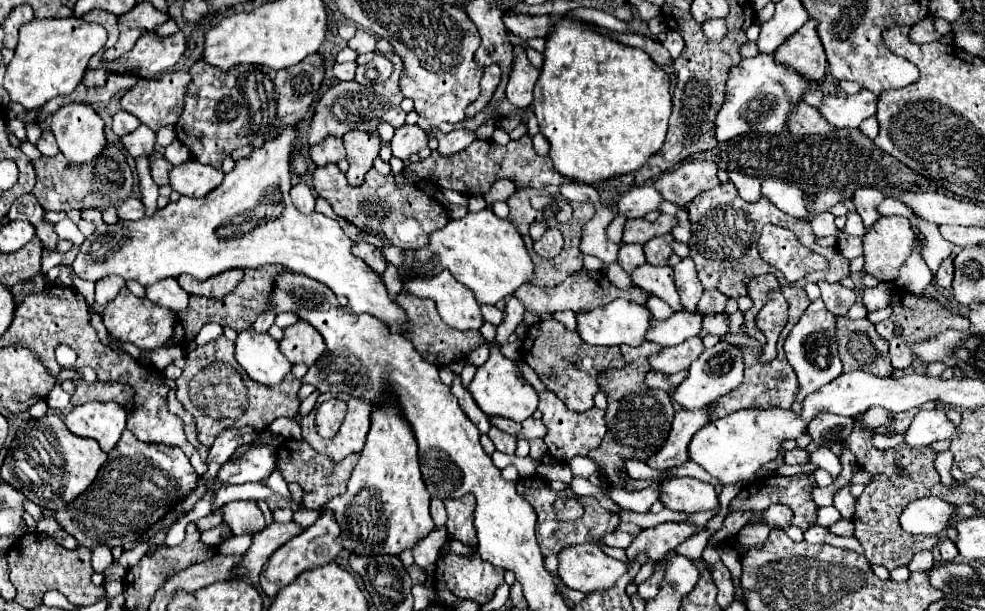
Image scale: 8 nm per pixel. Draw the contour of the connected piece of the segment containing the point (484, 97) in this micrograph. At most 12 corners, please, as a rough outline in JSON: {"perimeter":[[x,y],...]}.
{"perimeter":[[486,68],[480,80],[478,100],[466,108],[474,118],[490,102],[498,82],[500,68]]}

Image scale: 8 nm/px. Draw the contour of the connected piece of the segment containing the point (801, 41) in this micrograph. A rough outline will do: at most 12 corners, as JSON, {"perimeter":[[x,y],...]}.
{"perimeter":[[810,18],[780,48],[776,62],[822,82],[828,62]]}

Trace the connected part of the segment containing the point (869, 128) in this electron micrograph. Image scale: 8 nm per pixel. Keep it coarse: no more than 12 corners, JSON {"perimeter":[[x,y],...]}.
{"perimeter":[[866,118],[860,128],[872,140],[878,136],[878,122]]}

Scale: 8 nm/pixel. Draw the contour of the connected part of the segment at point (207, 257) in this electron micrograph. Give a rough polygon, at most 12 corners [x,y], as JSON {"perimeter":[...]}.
{"perimeter":[[298,124],[204,198],[96,226],[78,278],[282,264],[404,334],[336,220],[290,200]]}

